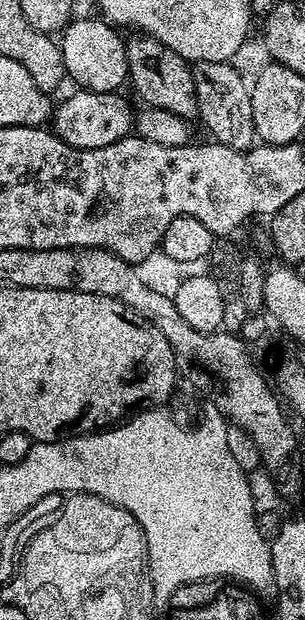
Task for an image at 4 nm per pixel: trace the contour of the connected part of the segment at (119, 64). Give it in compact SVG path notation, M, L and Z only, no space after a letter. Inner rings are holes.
M99 16L93 18L73 17L72 21L64 27L58 38L58 45L62 52L64 61L64 72L69 79L77 83L77 87L85 90L93 90L99 94L110 94L121 89L120 85L129 81L128 77L128 48L125 39L120 39L121 31L113 26L111 22L105 22Z

